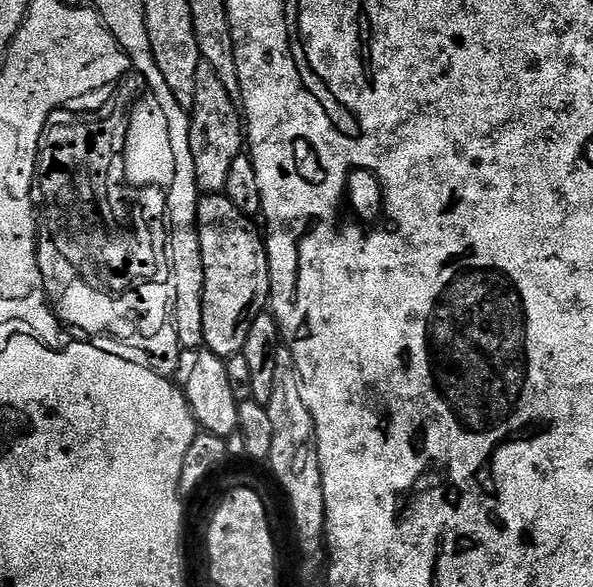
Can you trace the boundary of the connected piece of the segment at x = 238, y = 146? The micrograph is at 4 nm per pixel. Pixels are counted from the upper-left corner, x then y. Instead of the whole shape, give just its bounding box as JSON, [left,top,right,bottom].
[190,60,246,195]

